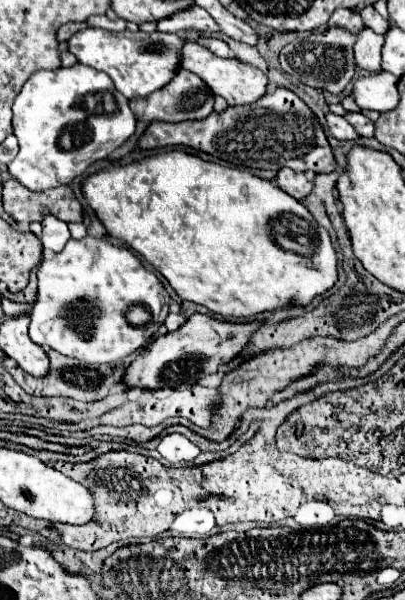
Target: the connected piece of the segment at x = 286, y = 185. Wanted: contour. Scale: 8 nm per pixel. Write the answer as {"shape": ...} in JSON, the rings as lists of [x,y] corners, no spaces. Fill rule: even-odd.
{"shape":[[[282,167],[276,175],[276,185],[286,191],[288,195],[292,195],[294,199],[304,199],[310,191],[312,191],[312,181],[306,177],[306,173],[296,173],[292,169]]]}

